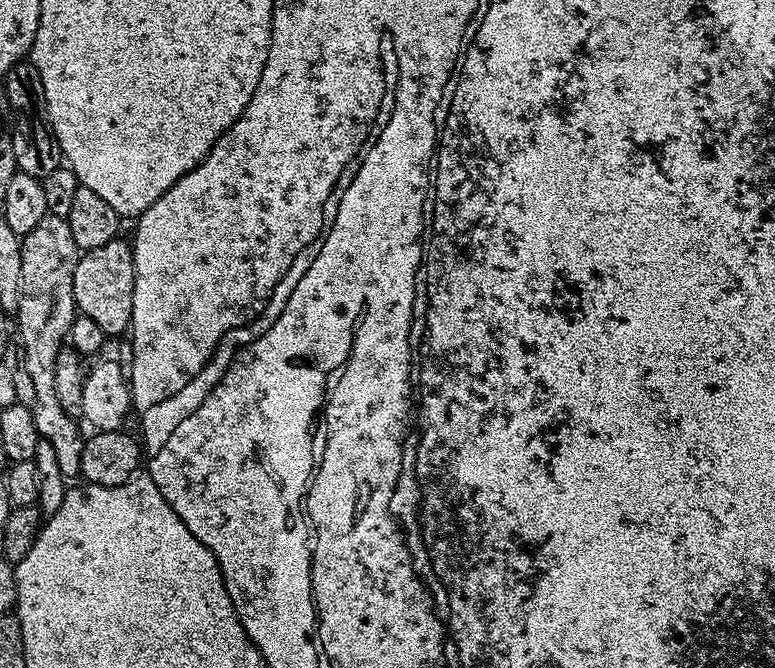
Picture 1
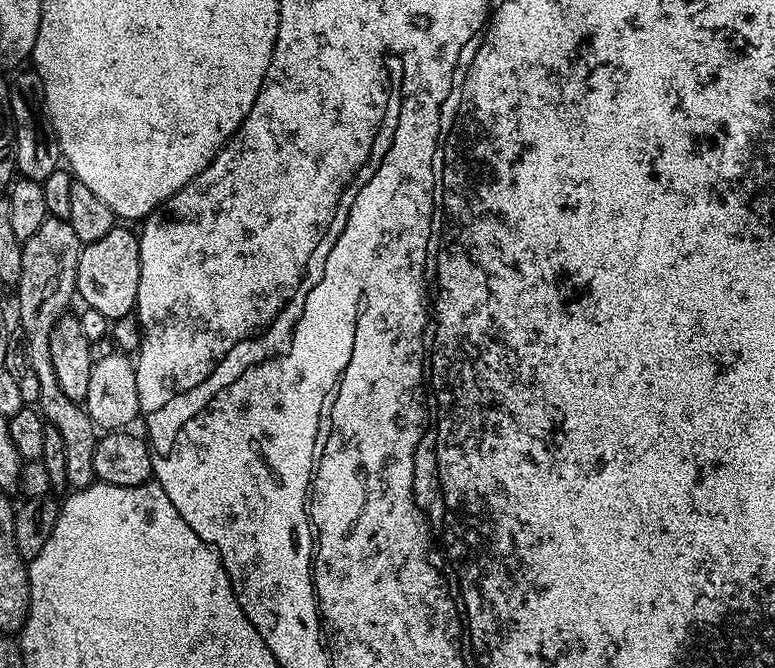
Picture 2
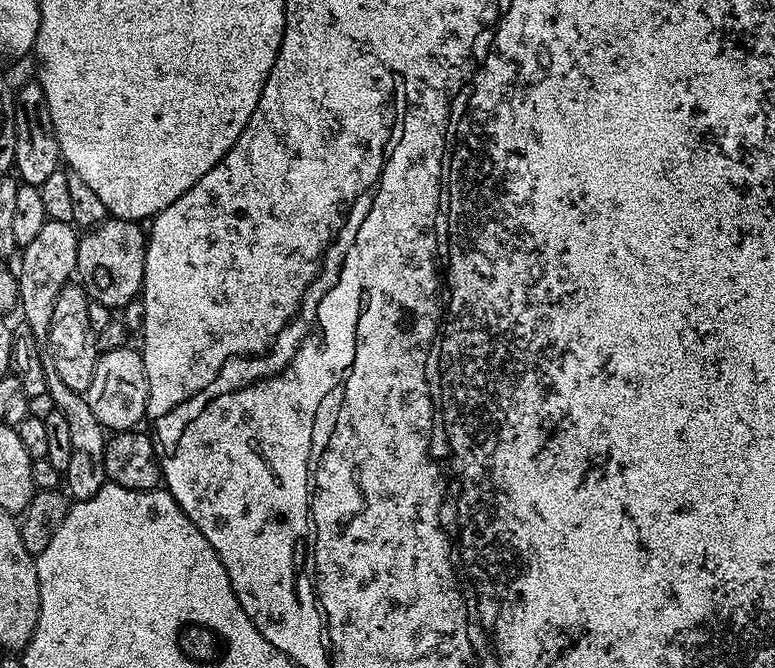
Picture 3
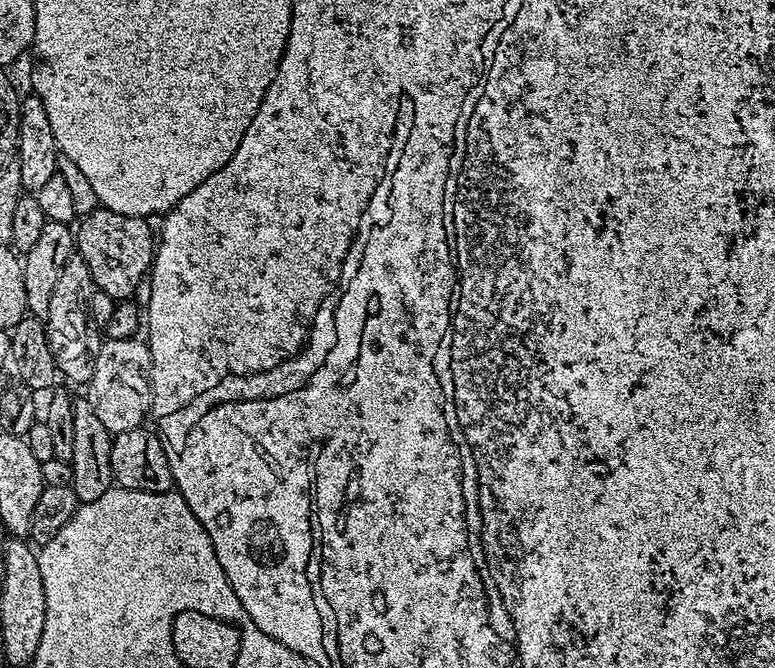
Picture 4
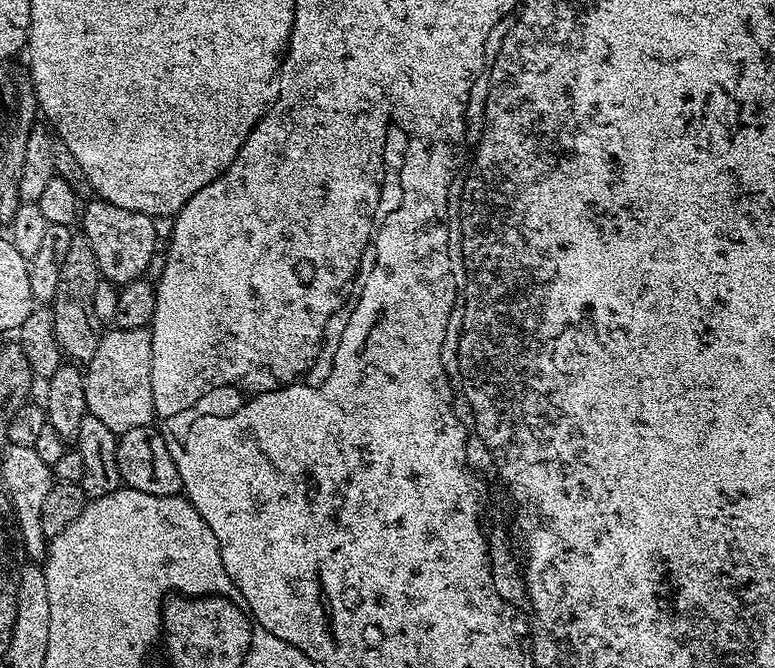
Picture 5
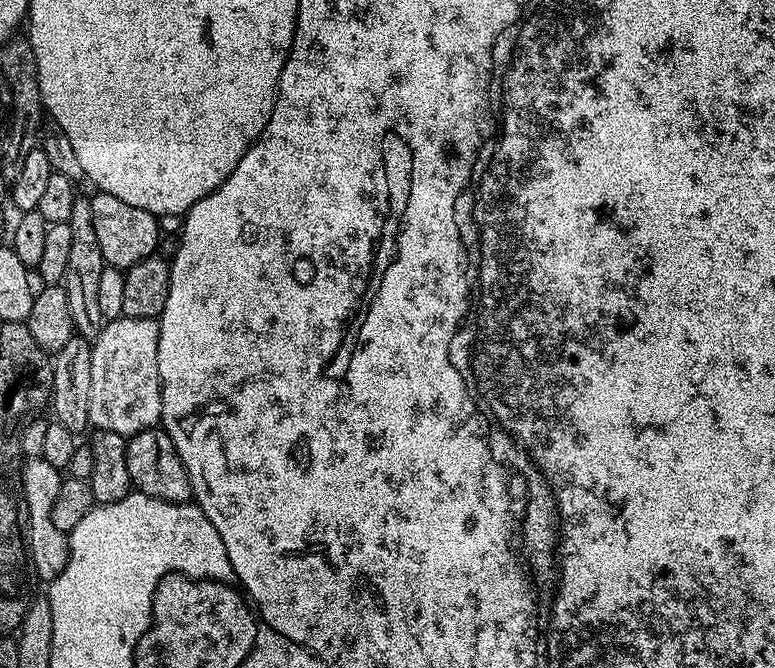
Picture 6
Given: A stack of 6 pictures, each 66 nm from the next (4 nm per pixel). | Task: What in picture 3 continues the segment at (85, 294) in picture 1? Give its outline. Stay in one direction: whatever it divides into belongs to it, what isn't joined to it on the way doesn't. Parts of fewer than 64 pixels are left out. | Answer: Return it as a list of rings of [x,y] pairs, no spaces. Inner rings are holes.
[[[109,218],[97,228],[87,229],[80,236],[75,275],[87,292],[89,301],[119,310],[126,307],[135,296],[137,299],[144,287],[147,249],[145,229],[137,221]]]

